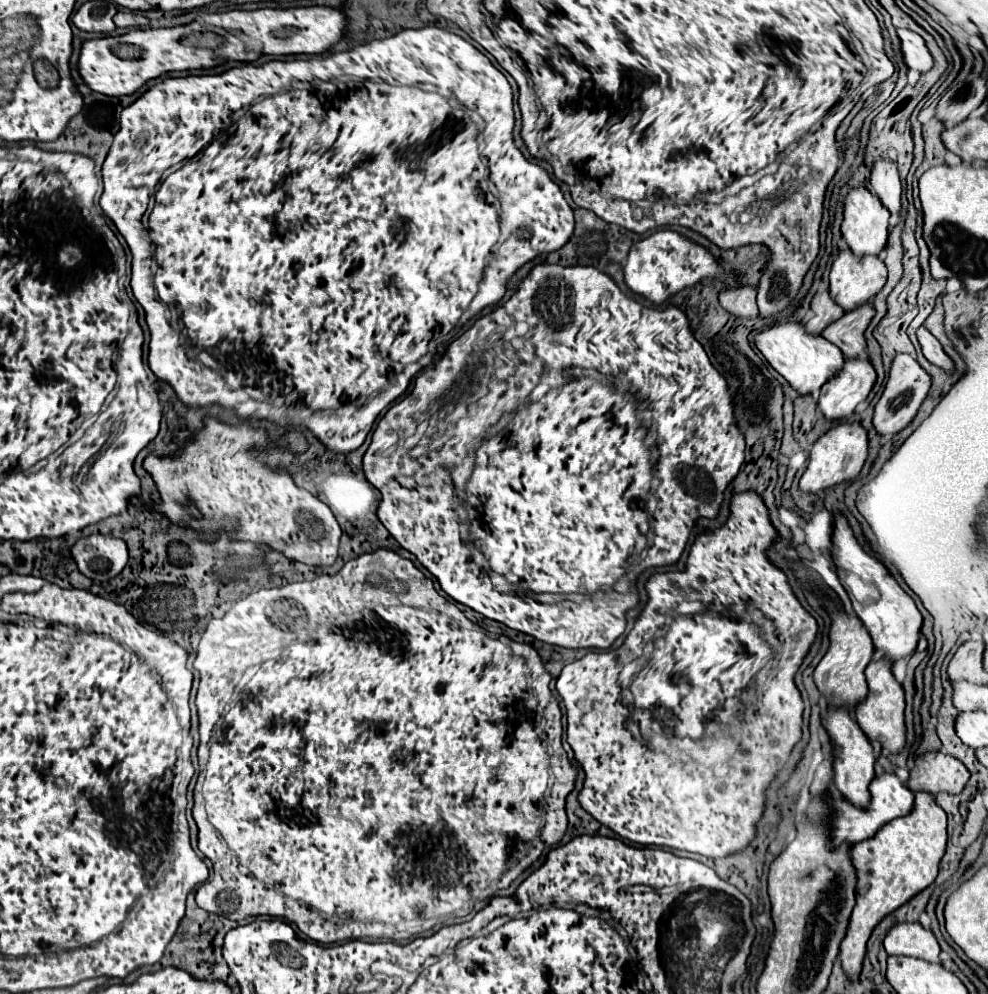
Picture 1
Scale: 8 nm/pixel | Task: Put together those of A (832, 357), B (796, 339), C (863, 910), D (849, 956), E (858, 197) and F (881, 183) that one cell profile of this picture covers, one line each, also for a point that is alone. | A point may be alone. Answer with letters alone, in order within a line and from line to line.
A B
C D
E
F

